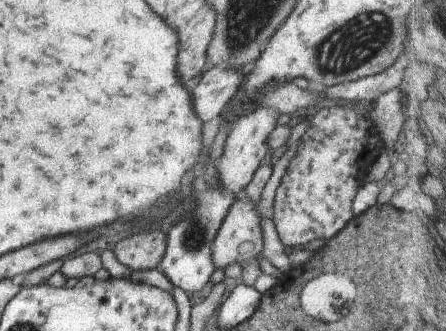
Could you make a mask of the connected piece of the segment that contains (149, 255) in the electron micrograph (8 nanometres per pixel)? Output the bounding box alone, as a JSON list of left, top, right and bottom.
[112,230,165,271]

